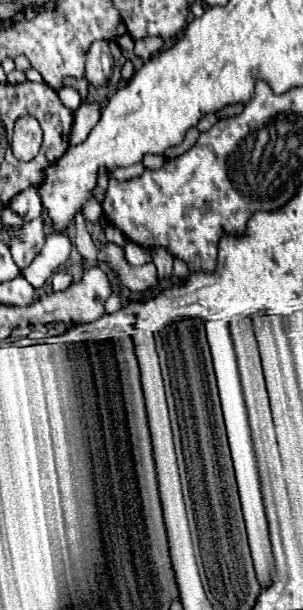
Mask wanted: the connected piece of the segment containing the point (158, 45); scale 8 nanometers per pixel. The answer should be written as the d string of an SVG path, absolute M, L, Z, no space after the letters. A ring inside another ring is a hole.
M145 38L145 40L139 40L139 42L135 42L135 56L147 60L151 54L159 52L163 48L163 44L165 42L161 38ZM137 48L141 48L141 50L137 50Z

